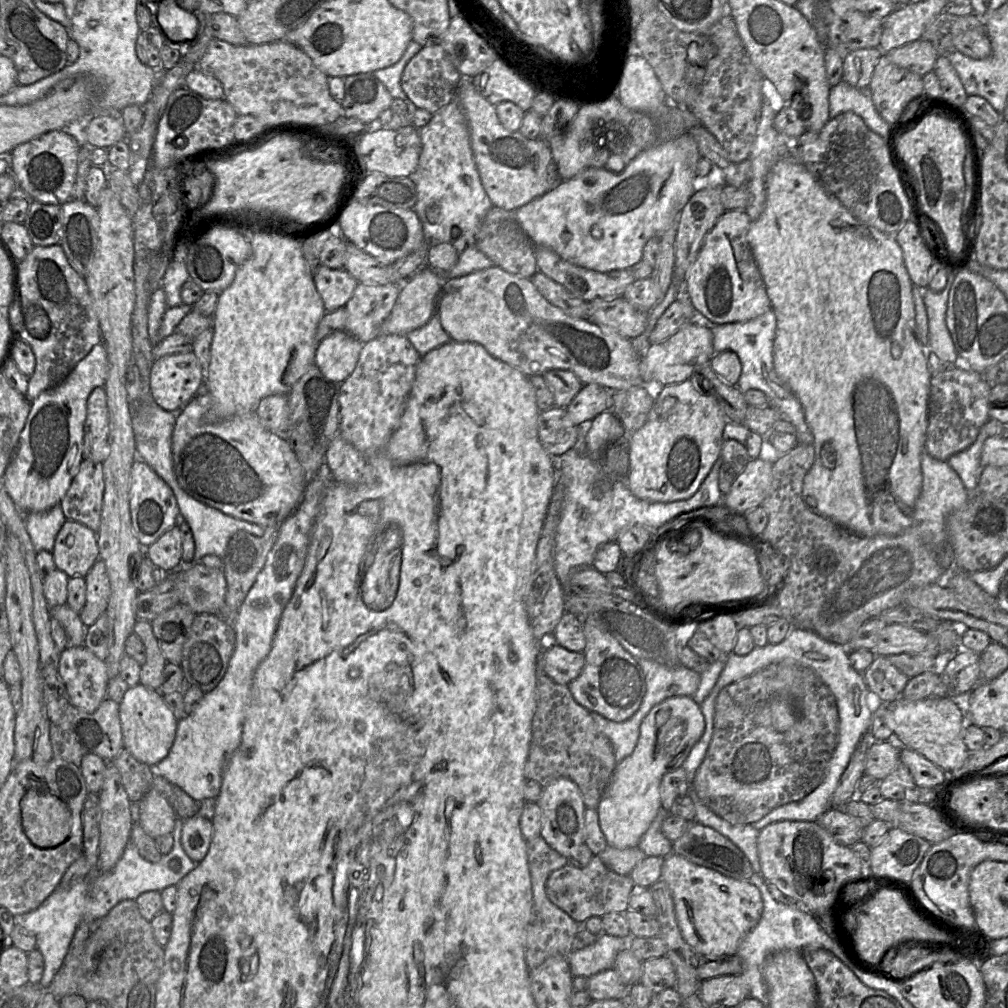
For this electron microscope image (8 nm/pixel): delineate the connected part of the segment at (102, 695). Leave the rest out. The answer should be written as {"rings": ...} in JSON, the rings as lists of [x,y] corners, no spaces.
{"rings":[[[68,646],[60,653],[58,674],[65,684],[71,705],[77,709],[93,713],[107,697],[109,677],[105,661],[97,658],[85,646]]]}

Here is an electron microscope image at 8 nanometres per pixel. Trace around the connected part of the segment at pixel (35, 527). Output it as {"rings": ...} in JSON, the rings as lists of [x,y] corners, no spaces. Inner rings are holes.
{"rings":[[[55,505],[44,512],[24,513],[25,527],[37,552],[51,552],[56,536],[66,521],[60,505]]]}

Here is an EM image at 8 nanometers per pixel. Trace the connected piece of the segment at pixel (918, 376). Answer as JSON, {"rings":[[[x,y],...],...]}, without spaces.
{"rings":[[[796,156],[784,157],[773,165],[766,177],[765,189],[764,210],[757,220],[751,222],[747,241],[776,317],[774,370],[801,403],[813,435],[815,458],[804,477],[802,499],[813,512],[857,535],[872,537],[902,534],[912,526],[913,511],[922,489],[921,455],[925,450],[932,378],[923,347],[916,336],[913,284],[904,264],[902,250],[894,235],[884,234],[853,216],[837,198],[815,180]]]}

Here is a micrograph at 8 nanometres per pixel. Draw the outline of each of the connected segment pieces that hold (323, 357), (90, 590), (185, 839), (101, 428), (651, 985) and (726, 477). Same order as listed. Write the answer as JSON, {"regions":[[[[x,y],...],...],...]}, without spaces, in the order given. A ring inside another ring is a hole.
{"regions":[[[[337,331],[316,347],[314,364],[333,384],[341,384],[354,371],[363,343],[346,331]]],[[[98,559],[84,577],[86,602],[79,612],[85,627],[91,626],[106,611],[110,597],[110,581],[103,560]]],[[[197,814],[183,821],[181,844],[187,856],[199,863],[206,856],[212,839],[211,820]]],[[[105,387],[95,388],[87,400],[83,459],[103,463],[109,455],[109,412]]],[[[667,956],[643,961],[640,983],[658,995],[668,988],[675,988],[677,976]]],[[[733,439],[723,441],[720,458],[719,489],[726,495],[751,459],[745,445]]]]}

